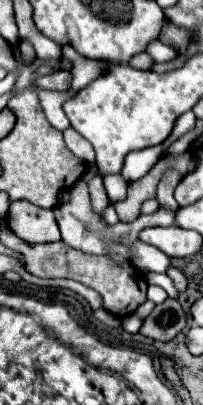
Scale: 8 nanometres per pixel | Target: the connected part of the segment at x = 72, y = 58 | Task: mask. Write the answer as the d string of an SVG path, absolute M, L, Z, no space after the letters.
M63 46L63 58L71 62L71 82L69 82L69 90L79 92L81 88L85 88L91 80L95 80L101 72L103 72L103 64L101 62L93 62L83 58L81 54L77 54L71 46Z

